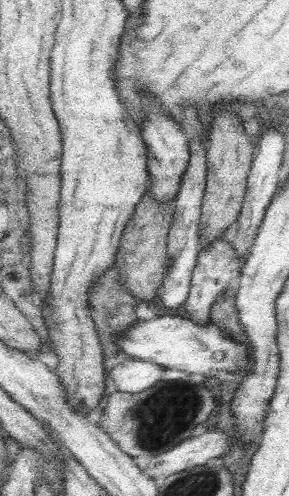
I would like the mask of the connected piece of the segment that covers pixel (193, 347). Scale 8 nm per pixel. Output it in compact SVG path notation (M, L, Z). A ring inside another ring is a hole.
M158 316L146 321L134 322L126 336L118 339L118 349L122 355L142 362L152 362L164 369L188 372L198 380L214 378L215 371L230 373L237 368L250 365L248 348L245 350L236 340L228 339L218 327L210 324L196 325L190 319L179 316Z

